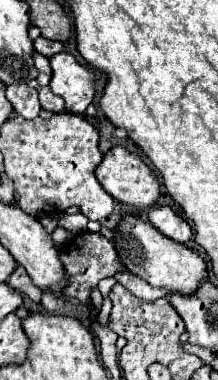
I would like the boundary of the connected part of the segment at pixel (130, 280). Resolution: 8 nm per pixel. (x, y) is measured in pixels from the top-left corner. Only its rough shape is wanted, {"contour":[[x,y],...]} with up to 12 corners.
{"contour":[[120,272],[118,284],[144,302],[156,302],[166,292],[152,288],[142,278]]}

